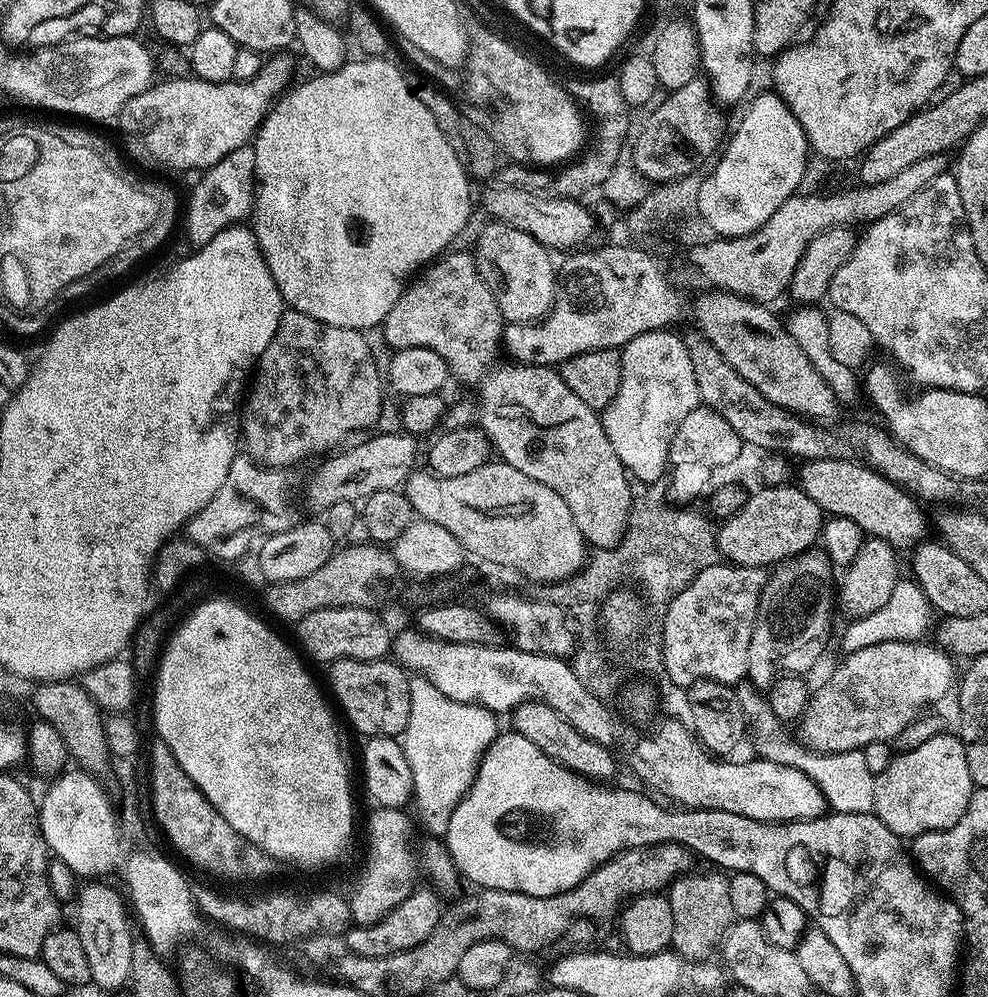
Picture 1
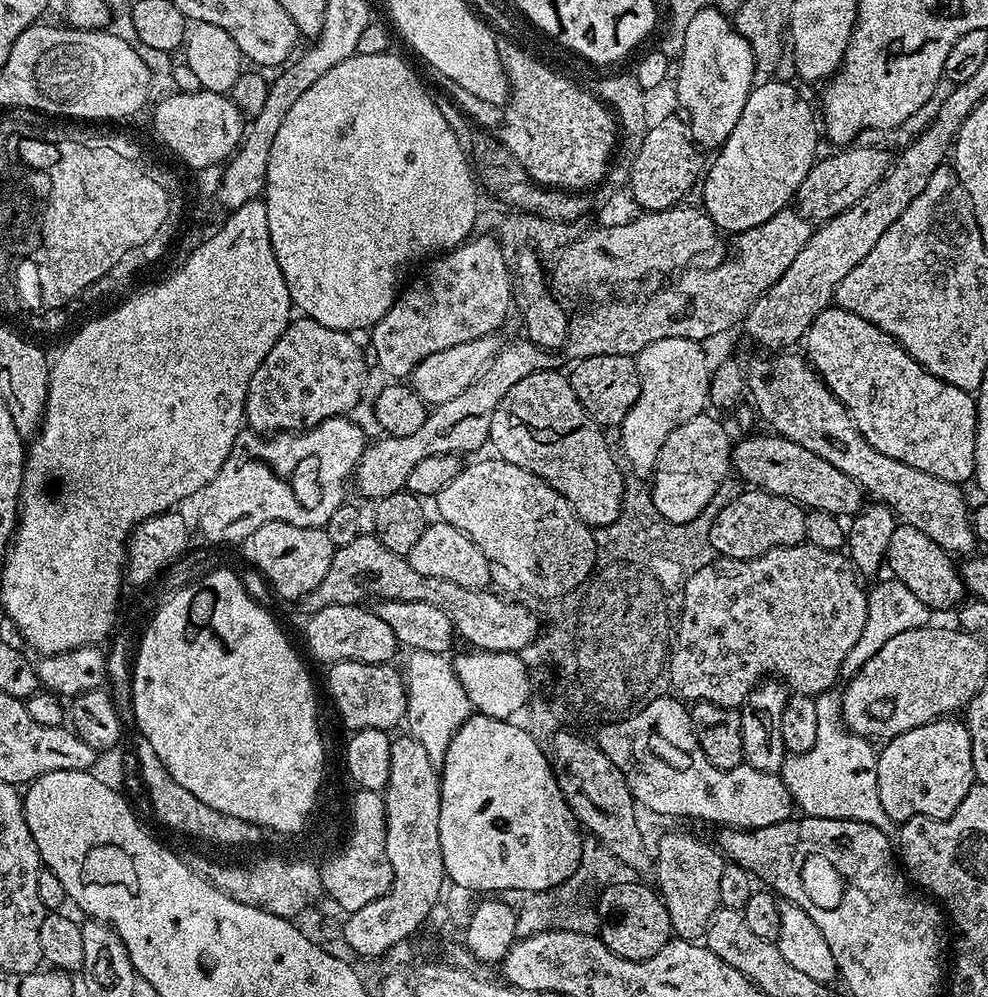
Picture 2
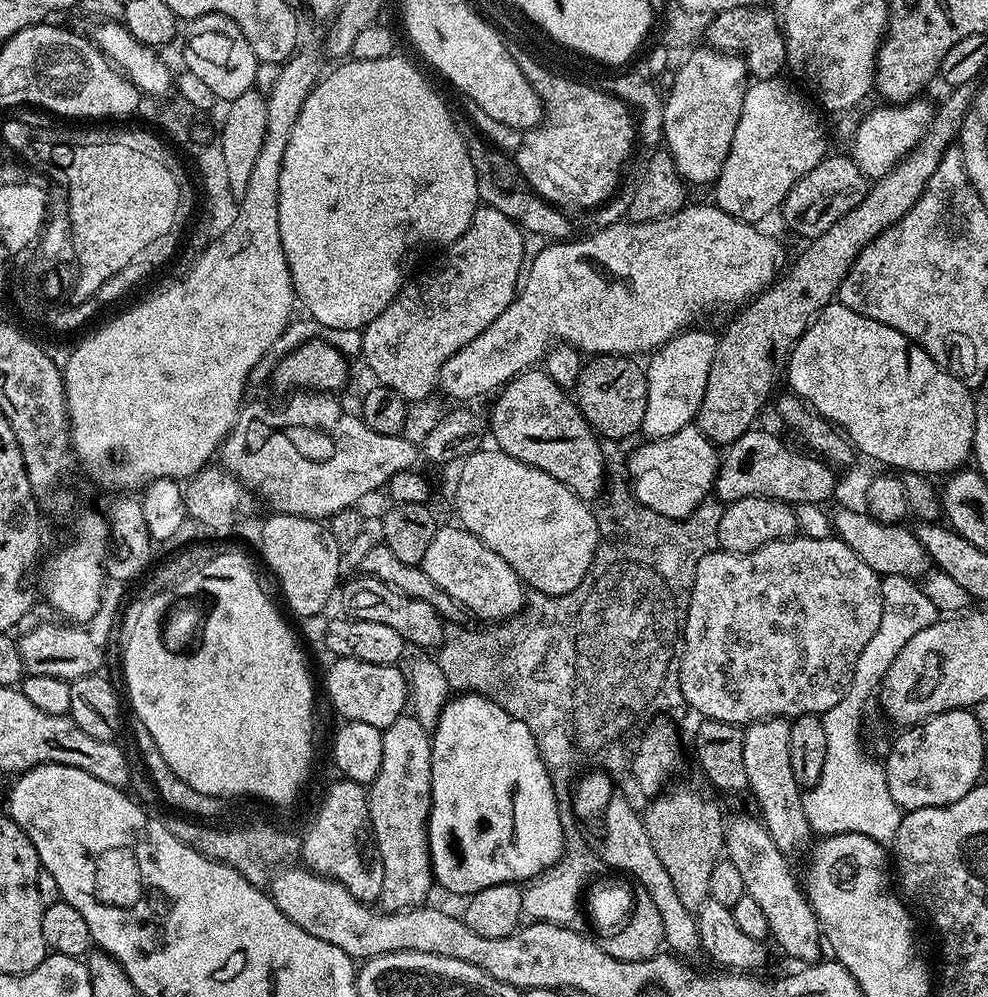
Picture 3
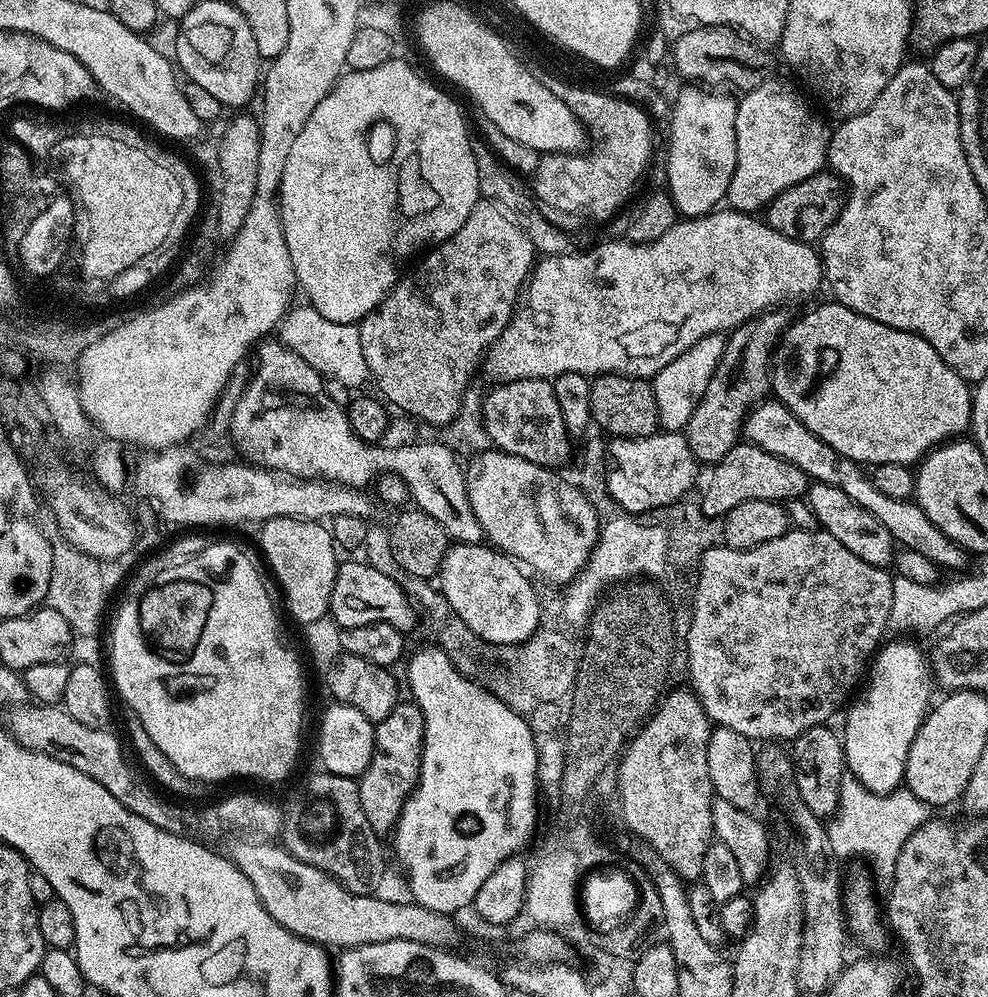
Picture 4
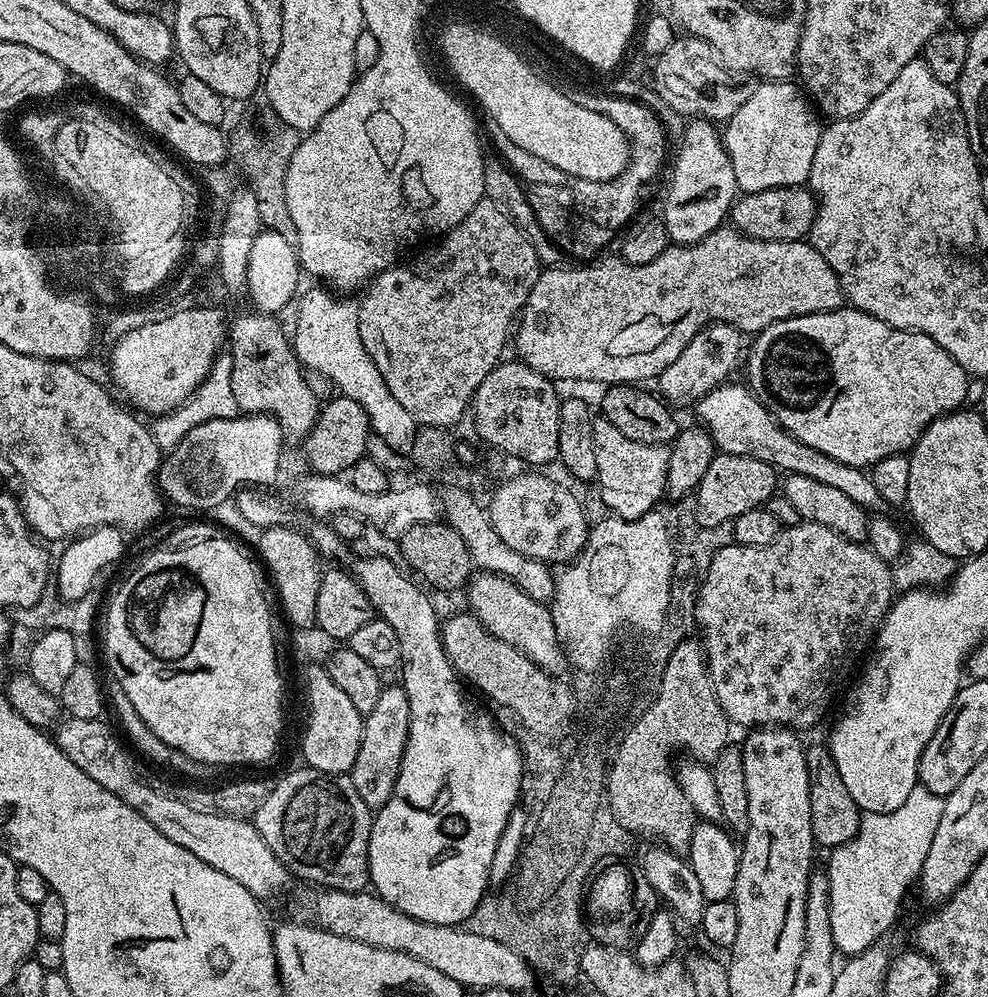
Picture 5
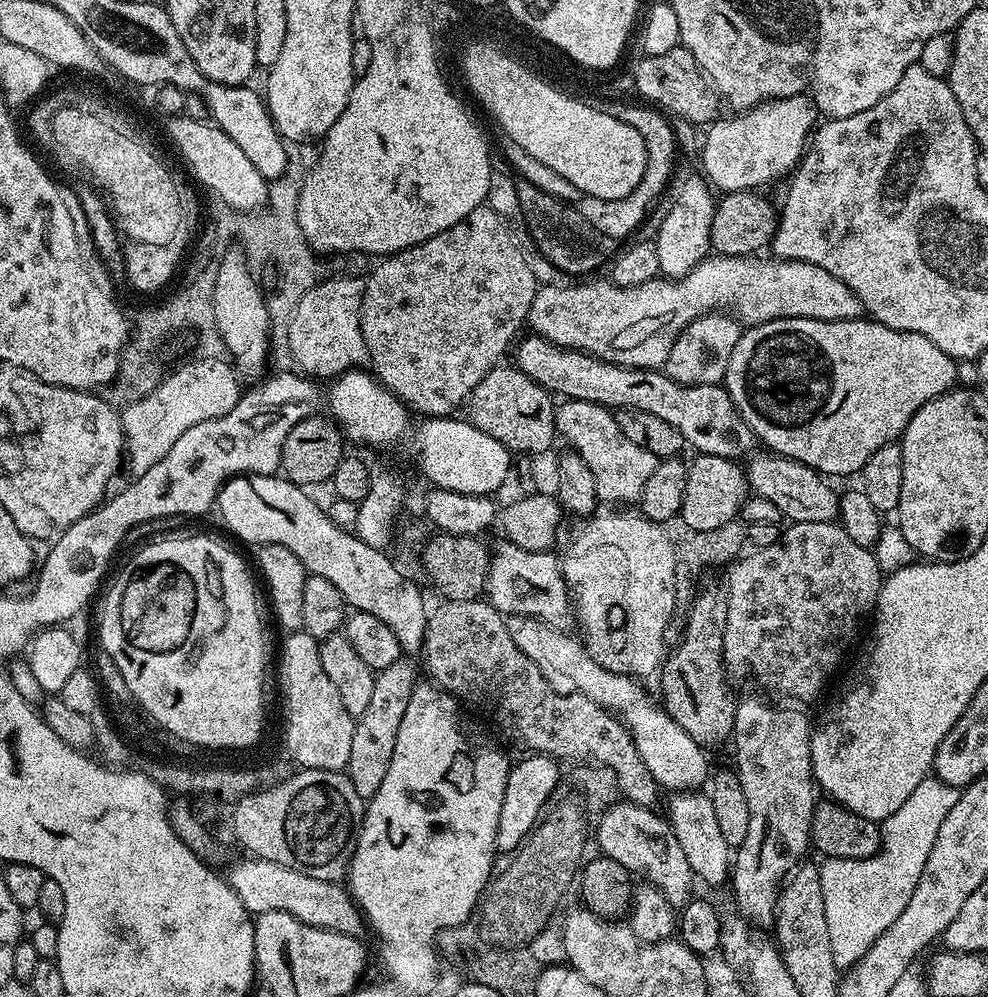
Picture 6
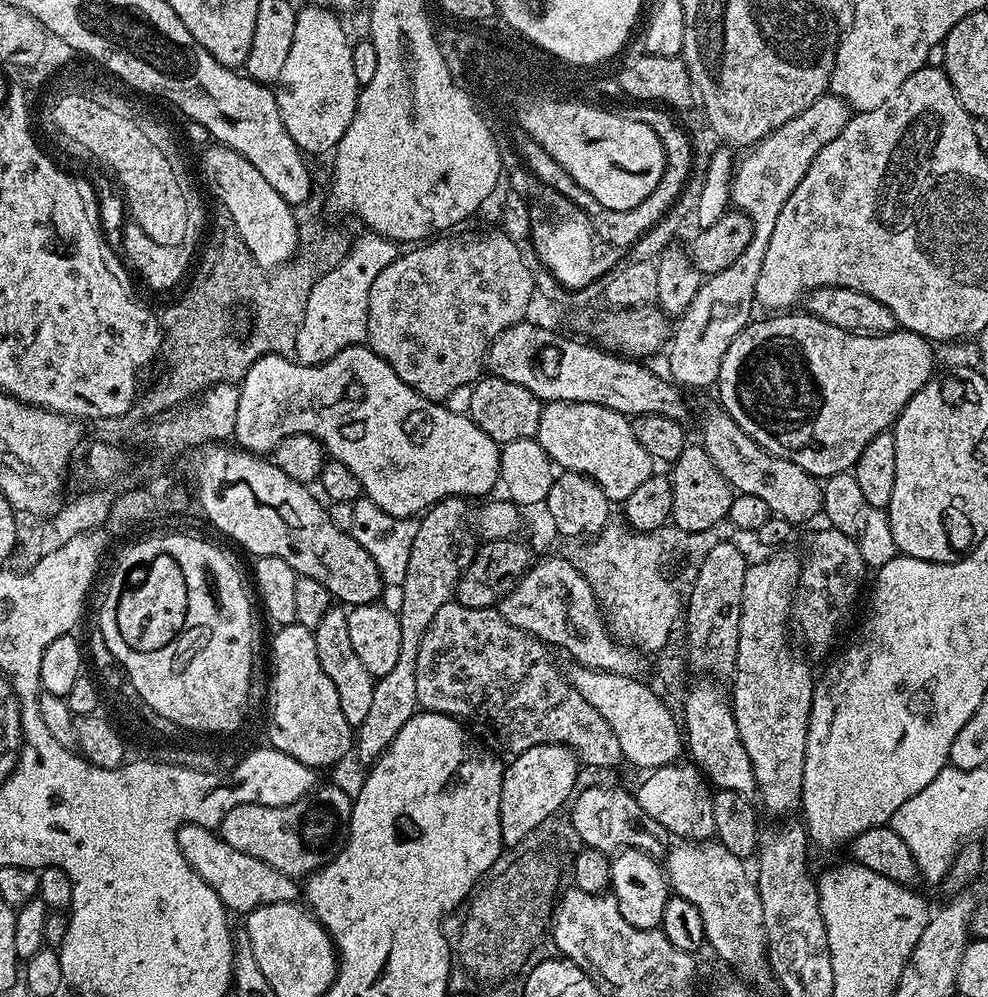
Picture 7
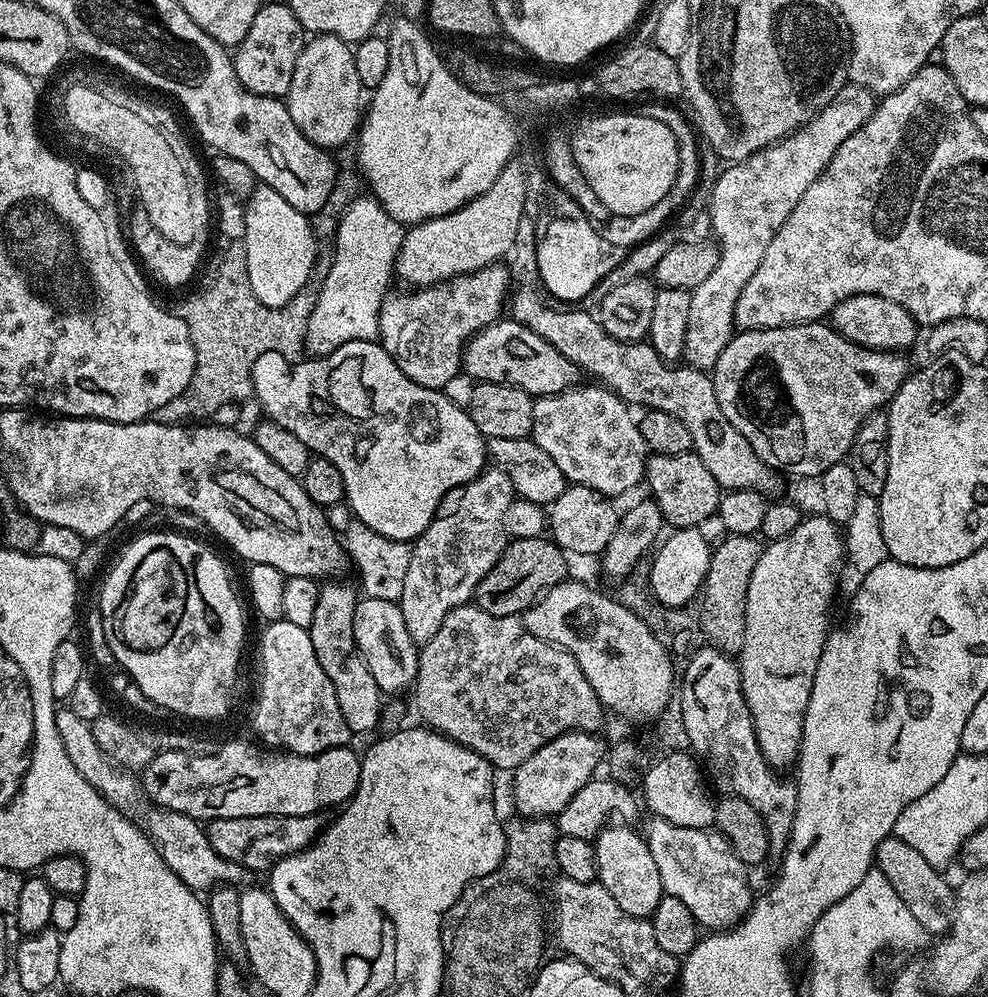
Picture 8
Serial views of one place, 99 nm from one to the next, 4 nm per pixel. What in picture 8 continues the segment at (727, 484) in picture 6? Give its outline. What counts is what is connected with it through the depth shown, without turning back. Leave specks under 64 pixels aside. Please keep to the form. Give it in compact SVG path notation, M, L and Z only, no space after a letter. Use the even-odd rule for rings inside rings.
M693 451L674 454L673 456L649 455L646 465L646 485L650 491L651 499L662 510L665 521L673 529L695 528L703 525L703 520L708 520L717 515L722 489L720 484L702 466L702 458L698 458Z

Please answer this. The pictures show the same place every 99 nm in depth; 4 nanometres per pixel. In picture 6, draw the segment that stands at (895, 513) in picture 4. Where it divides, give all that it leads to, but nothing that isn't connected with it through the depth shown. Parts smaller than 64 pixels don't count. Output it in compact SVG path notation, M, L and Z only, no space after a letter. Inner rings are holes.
M528 334L522 340L514 348L515 367L557 397L594 402L609 410L647 410L670 422L670 426L682 434L689 449L697 448L695 451L705 456L747 457L753 451L751 448L757 447L758 441L750 426L738 414L727 388L720 384L679 384L663 370L608 364L597 356L574 352L535 334Z

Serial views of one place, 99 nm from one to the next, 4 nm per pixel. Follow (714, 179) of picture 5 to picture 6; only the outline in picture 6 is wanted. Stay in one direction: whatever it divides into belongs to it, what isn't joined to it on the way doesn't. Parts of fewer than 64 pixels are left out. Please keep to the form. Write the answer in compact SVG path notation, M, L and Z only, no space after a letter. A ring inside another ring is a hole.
M704 180L690 181L677 194L676 201L660 220L660 229L654 235L654 243L658 250L660 270L665 277L679 278L690 274L690 270L694 270L694 266L698 266L698 262L702 262L709 255L712 246L712 223L718 200L715 195L712 197L713 189L709 181Z

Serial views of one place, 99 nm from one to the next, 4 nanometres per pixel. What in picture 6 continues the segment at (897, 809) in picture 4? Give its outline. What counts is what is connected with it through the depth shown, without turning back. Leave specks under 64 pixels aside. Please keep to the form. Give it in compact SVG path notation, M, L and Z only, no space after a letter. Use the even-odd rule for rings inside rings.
M935 778L918 782L914 794L879 825L881 844L878 852L861 860L830 857L819 865L822 898L826 902L826 926L830 926L830 950L834 950L837 968L847 970L857 964L874 946L882 930L906 910L906 902L910 902L910 894L914 894L914 886L918 886L918 878L922 878L922 870L926 870L926 858L930 858L930 850L934 850L934 838L938 838L938 830L942 822L946 822L946 814L950 814L954 802L958 802L960 793L961 789L946 786Z

